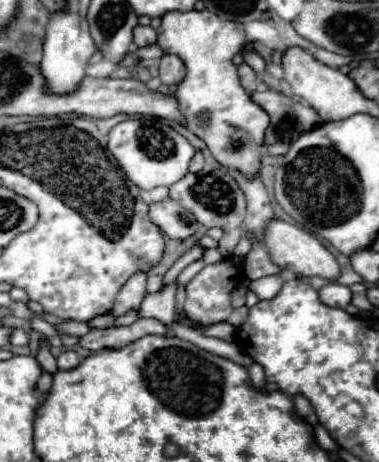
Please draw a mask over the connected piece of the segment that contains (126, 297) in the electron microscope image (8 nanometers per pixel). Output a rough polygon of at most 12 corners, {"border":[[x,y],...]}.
{"border":[[136,273],[120,289],[110,313],[138,309],[146,295],[146,273]]}

